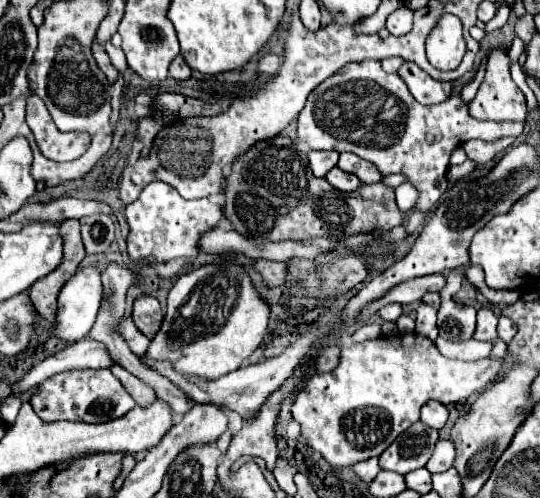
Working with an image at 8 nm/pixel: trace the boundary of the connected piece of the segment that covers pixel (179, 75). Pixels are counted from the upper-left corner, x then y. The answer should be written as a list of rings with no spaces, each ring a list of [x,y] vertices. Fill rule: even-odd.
[[[182,56],[174,58],[174,62],[170,64],[170,76],[172,76],[176,82],[184,82],[184,80],[190,78],[190,68],[188,68],[188,64],[184,62]]]

